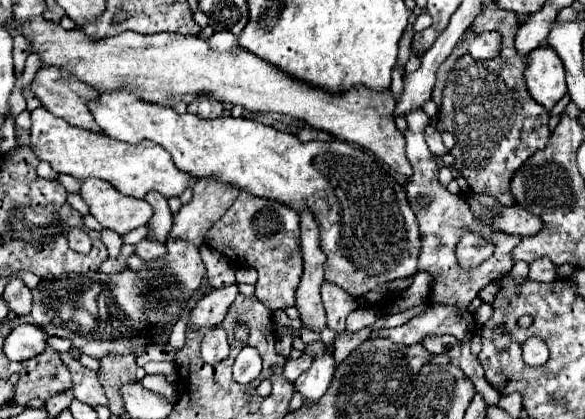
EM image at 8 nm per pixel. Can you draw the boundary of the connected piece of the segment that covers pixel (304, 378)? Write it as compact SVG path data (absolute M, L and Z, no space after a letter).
M311 341L305 345L305 355L313 357L311 367L299 375L295 381L295 389L303 395L305 401L317 401L329 387L329 381L335 373L335 359L327 353L327 345L319 341Z

